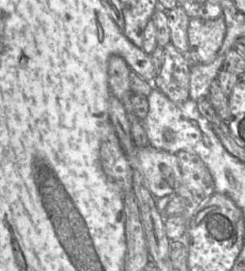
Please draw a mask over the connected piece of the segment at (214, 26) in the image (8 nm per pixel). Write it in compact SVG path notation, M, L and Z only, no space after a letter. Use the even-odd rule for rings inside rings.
M224 17L213 20L190 18L188 27L189 59L207 64L218 55L226 36Z

